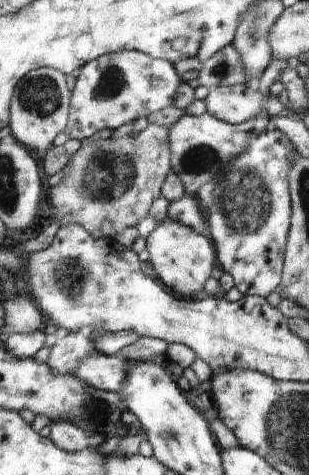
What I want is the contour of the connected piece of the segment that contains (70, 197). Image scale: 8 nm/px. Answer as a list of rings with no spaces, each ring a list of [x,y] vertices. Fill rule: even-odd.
[[[151,123],[144,131],[137,135],[137,137],[127,135],[119,139],[119,135],[117,135],[117,139],[111,137],[106,140],[105,135],[103,135],[103,137],[101,137],[101,135],[97,135],[97,137],[93,137],[93,139],[85,141],[85,147],[82,147],[74,155],[71,164],[67,167],[67,169],[65,169],[64,173],[66,176],[63,181],[58,186],[51,189],[51,201],[53,204],[52,211],[56,219],[63,219],[64,225],[69,223],[79,223],[82,227],[87,227],[87,231],[89,231],[92,235],[97,236],[98,239],[118,239],[119,235],[123,234],[123,231],[126,231],[129,227],[137,227],[143,219],[147,219],[149,215],[152,215],[152,208],[154,207],[154,204],[158,202],[159,197],[163,196],[163,189],[166,186],[167,179],[170,178],[171,173],[174,172],[174,144],[173,141],[171,141],[171,126],[172,125],[158,125],[156,123]]]

